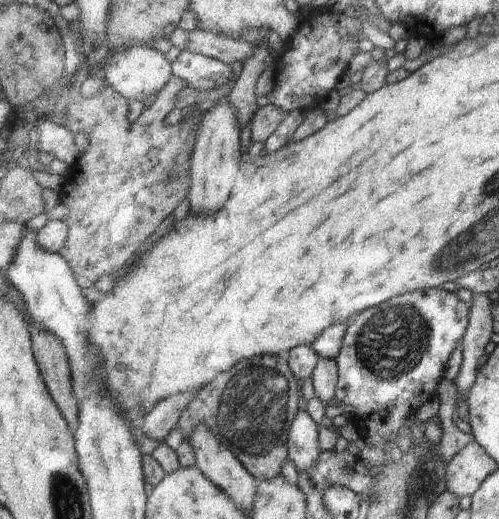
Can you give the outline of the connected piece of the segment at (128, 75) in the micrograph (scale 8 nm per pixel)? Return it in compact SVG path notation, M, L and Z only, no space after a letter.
M131 46L126 50L117 53L111 53L103 63L105 83L115 88L123 97L129 101L143 101L145 97L158 95L165 87L165 84L173 77L173 62L165 54L159 53L150 46Z

